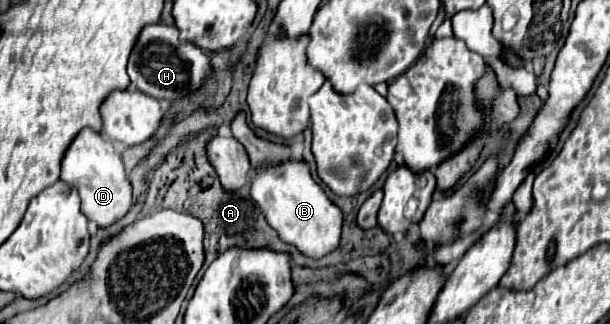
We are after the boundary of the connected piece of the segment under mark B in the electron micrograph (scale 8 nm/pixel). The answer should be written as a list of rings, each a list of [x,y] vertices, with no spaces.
[[[290,159],[282,165],[258,165],[250,181],[250,195],[282,241],[296,245],[304,255],[318,259],[338,247],[342,211],[326,197],[322,187],[316,185],[306,161]]]

